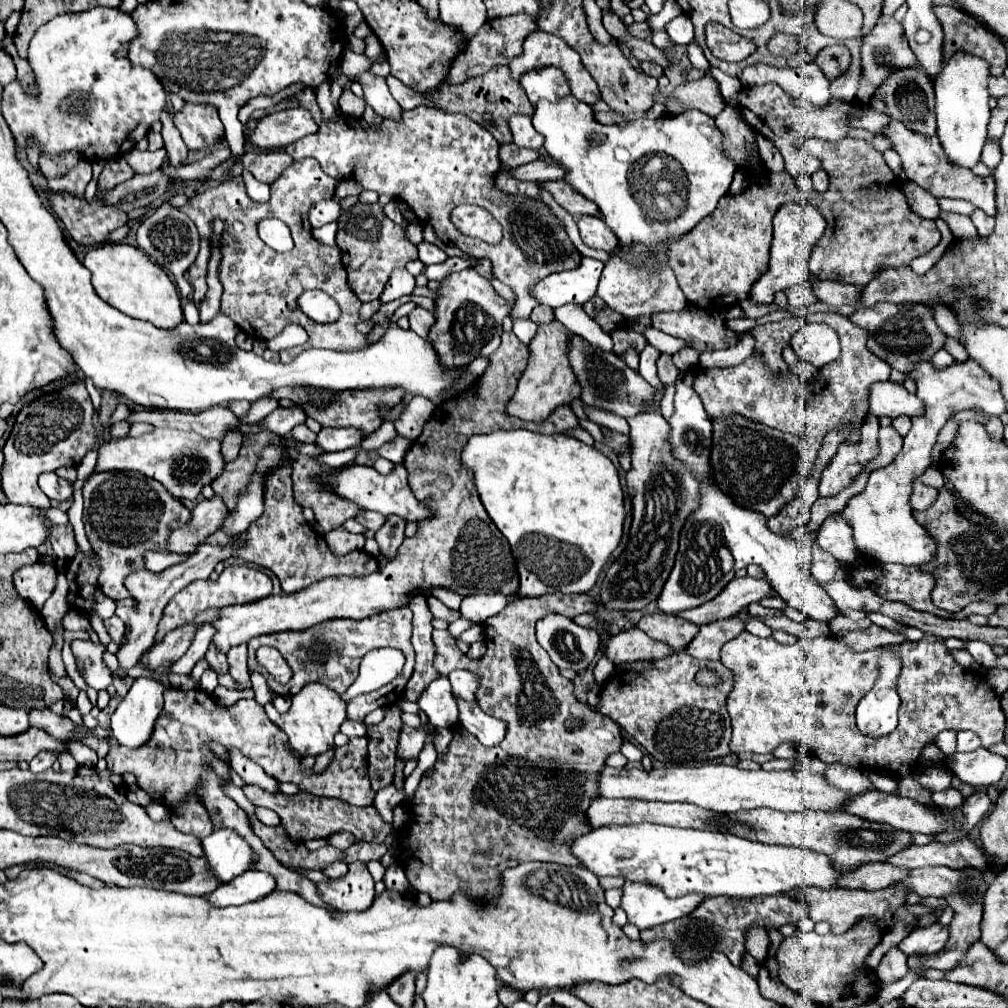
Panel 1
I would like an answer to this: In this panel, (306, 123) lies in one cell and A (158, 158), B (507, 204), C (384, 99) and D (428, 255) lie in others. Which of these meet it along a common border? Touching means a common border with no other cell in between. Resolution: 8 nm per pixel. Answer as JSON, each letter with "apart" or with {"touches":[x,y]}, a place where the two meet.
{"A":"apart","B":{"touches":[308,134]},"C":"apart","D":"apart"}

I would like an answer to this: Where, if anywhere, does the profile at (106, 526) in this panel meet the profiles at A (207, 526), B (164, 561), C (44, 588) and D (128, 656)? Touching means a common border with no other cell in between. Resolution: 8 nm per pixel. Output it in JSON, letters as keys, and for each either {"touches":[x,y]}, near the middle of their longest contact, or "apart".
{"A":{"touches":[175,529]},"B":{"touches":[147,551]},"C":"apart","D":{"touches":[126,576]}}

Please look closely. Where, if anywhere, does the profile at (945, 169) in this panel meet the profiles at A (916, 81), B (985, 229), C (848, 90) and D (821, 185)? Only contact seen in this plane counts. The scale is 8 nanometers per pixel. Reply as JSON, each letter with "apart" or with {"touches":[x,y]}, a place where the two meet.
{"A":{"touches":[912,129]},"B":{"touches":[986,212]},"C":"apart","D":"apart"}

